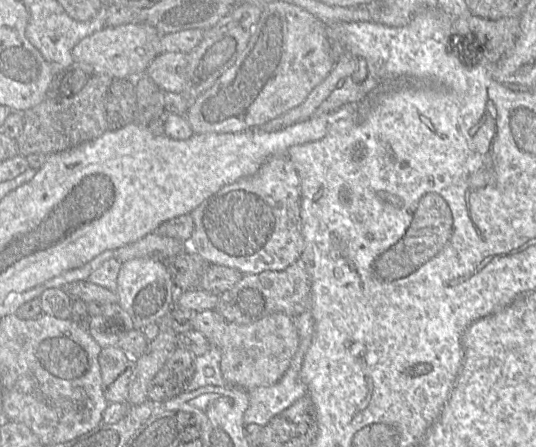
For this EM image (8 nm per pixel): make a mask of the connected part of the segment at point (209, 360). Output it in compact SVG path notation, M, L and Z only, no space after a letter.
M211 345L203 355L194 357L195 372L186 391L194 391L204 386L226 387L227 383L220 370L220 362L220 350Z

